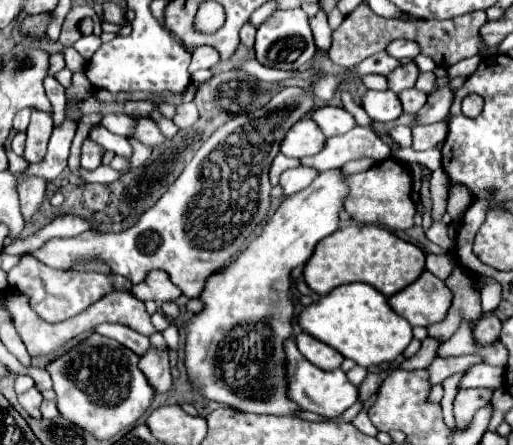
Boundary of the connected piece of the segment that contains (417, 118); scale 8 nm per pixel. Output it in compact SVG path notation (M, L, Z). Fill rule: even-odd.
M440 88L438 92L430 94L424 108L420 108L420 112L414 114L414 124L416 126L426 126L426 124L440 122L446 116L446 112L450 110L452 96L454 94L452 94L450 88Z

